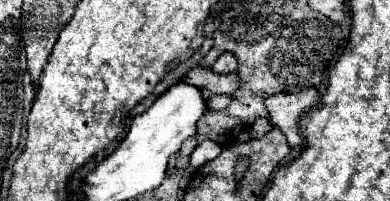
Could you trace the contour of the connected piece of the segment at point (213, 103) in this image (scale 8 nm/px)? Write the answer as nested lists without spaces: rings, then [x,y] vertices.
[[[211,94],[207,100],[205,100],[205,106],[207,110],[221,110],[227,106],[227,102],[231,100],[231,96],[217,96],[217,94]]]

